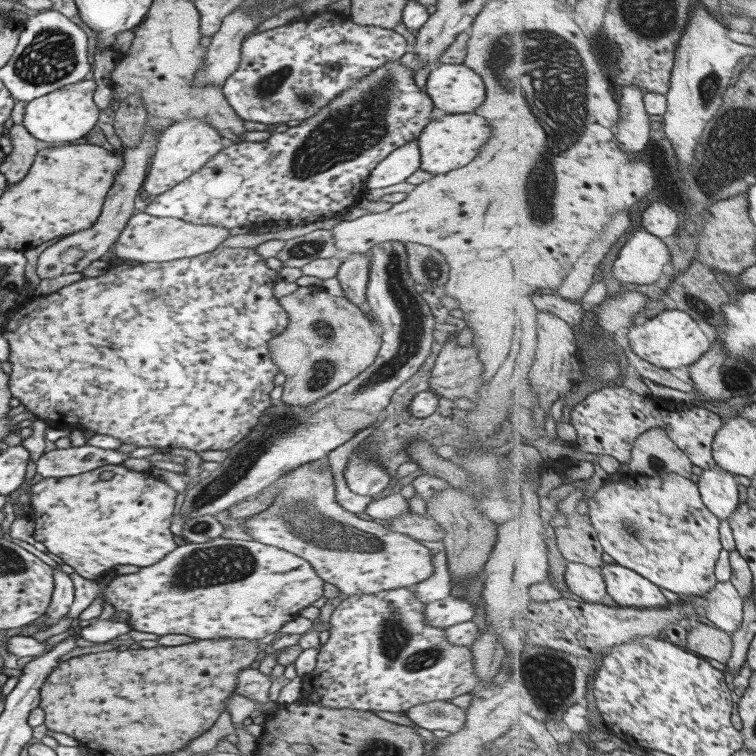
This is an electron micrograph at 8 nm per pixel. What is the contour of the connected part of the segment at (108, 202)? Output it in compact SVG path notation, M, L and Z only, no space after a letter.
M147 114L143 135L141 135L139 143L133 145L133 147L122 147L120 158L123 161L123 165L115 173L115 179L113 179L109 192L103 201L103 208L101 208L101 212L97 216L97 222L87 230L79 230L79 232L73 232L73 234L61 238L39 253L35 269L39 280L59 276L60 274L81 272L90 262L99 258L103 259L103 256L111 251L112 244L117 240L119 233L131 216L133 198L137 196L137 192L139 192L139 188L143 184L147 166L149 166L149 161L151 161L155 153L155 144L159 140L159 134L161 134L161 130L165 130L171 123L169 119Z

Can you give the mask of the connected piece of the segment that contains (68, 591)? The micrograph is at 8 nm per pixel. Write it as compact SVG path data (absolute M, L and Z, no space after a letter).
M52 568L54 589L51 594L51 602L45 610L45 620L41 623L41 628L48 628L65 616L72 603L73 583L71 579L61 571Z

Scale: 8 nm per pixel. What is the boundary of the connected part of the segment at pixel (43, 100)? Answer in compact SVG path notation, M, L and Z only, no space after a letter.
M88 77L34 98L24 105L21 124L33 138L48 144L68 144L77 140L85 136L97 121L99 110L91 100L94 90L95 83Z

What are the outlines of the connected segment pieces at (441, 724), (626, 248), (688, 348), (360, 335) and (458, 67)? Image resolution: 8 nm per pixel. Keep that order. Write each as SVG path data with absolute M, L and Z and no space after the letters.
M433 701L411 706L405 715L425 730L445 730L453 733L461 729L466 710L449 701Z
M643 227L626 240L613 264L613 278L621 283L653 284L671 263L670 242Z
M677 309L664 310L645 323L634 325L629 332L629 338L630 346L639 358L666 370L692 366L709 351L712 345L705 332L699 328L699 324L693 320L693 315Z
M297 286L288 296L279 297L277 303L289 317L289 324L281 334L271 338L267 344L269 355L278 372L285 376L283 393L280 400L288 406L305 407L327 397L341 386L347 385L352 378L366 370L377 357L380 335L363 311L345 297L333 296L320 289Z
M438 64L430 68L425 92L433 101L433 108L447 114L473 112L485 94L481 77L461 64Z

